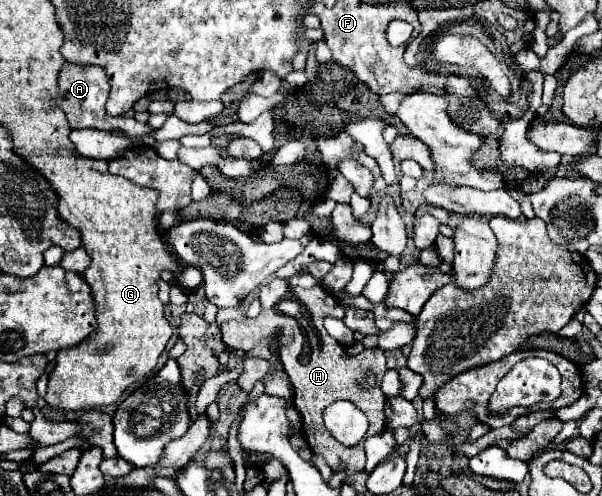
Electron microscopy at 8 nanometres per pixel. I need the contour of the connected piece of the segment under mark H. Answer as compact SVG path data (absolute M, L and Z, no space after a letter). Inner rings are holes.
M331 293L323 295L323 315L319 315L319 311L307 311L307 315L299 315L299 319L297 319L299 327L303 327L305 339L307 339L307 335L315 335L315 343L319 343L319 347L315 347L315 351L311 351L311 347L307 347L307 345L303 345L303 349L279 349L279 355L281 355L281 361L283 361L285 371L289 375L289 381L293 385L293 403L303 415L303 433L305 433L305 439L307 439L311 451L315 455L323 457L333 471L343 471L345 479L349 479L351 475L361 473L363 467L365 467L363 443L357 443L353 447L345 447L337 439L333 439L331 433L325 429L323 411L337 399L347 399L367 415L367 419L369 419L367 437L383 433L383 429L385 429L384 406L386 395L382 392L380 384L387 366L386 357L382 350L378 348L365 349L357 356L349 357L345 353L345 347L327 333L327 329L323 327L325 317L341 319L343 313L345 313L345 309L339 305L339 301ZM315 315L319 315L319 319L315 319ZM323 335L327 335L327 347L323 347ZM367 370L375 373L376 384L369 391L361 391L357 381L361 381L361 377ZM337 389L343 389L343 391L337 391Z

